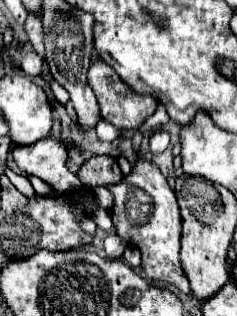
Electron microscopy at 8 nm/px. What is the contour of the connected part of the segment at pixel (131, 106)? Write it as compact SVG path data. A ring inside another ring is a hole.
M99 58L91 62L87 80L97 96L103 120L119 130L139 128L157 108L155 98L133 94L133 90L129 90L129 86L125 86L125 82Z

